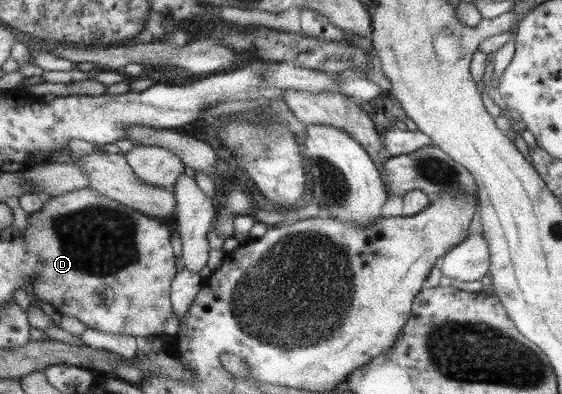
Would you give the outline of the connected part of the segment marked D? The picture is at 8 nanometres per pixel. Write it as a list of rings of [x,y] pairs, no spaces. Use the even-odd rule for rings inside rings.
[[[84,187],[72,191],[65,192],[63,195],[52,197],[44,204],[40,211],[28,214],[29,226],[24,233],[24,240],[29,254],[37,256],[41,261],[41,268],[36,272],[34,292],[37,297],[52,304],[62,316],[76,317],[81,323],[84,323],[88,328],[95,328],[100,332],[110,334],[130,334],[130,336],[145,336],[159,338],[164,335],[164,324],[166,320],[173,315],[173,308],[170,300],[171,283],[176,277],[178,270],[175,266],[177,257],[174,255],[172,248],[172,232],[160,223],[158,219],[150,217],[139,210],[126,206],[121,202],[112,200],[107,196],[102,195],[92,187]]]

